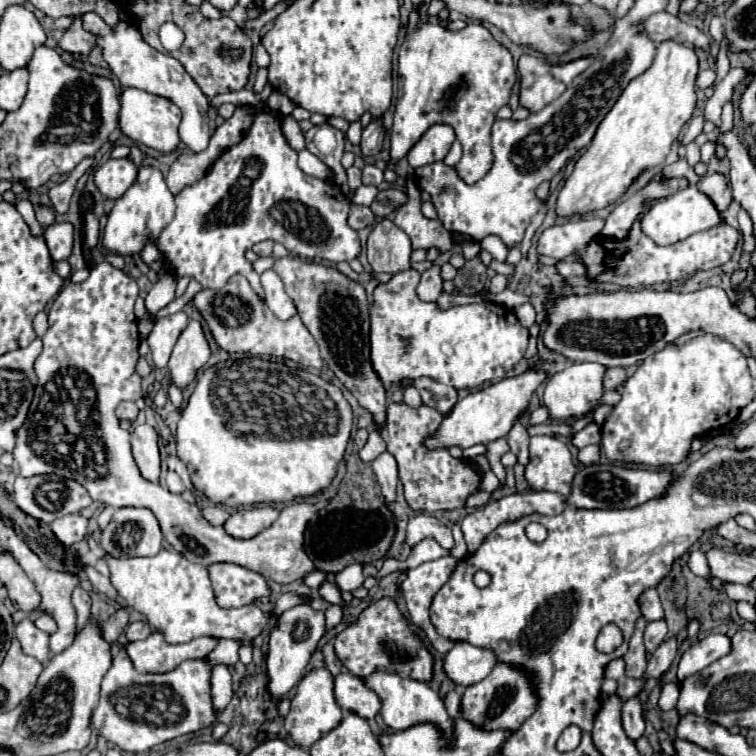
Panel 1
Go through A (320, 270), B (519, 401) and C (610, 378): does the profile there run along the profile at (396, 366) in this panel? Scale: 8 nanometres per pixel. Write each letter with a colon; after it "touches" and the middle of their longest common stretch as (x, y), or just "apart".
A: touches (369, 348)
B: touches (492, 381)
C: apart

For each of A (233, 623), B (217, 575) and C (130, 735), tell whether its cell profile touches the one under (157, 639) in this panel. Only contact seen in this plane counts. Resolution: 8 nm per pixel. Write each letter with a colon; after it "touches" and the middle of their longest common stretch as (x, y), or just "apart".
A: touches (183, 642)
B: apart
C: touches (169, 670)

